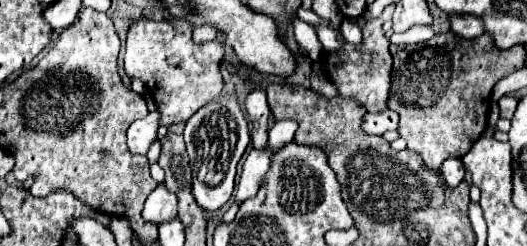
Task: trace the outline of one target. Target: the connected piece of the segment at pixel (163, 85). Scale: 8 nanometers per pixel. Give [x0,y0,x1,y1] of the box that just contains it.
[125,18,225,124]

